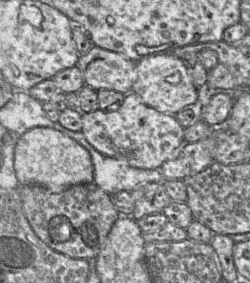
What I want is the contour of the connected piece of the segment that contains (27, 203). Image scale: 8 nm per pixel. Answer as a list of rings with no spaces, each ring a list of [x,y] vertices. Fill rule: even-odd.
[[[94,183],[73,185],[58,193],[39,185],[26,184],[21,185],[18,192],[24,214],[35,234],[53,250],[70,258],[94,260],[120,216],[109,193]]]

